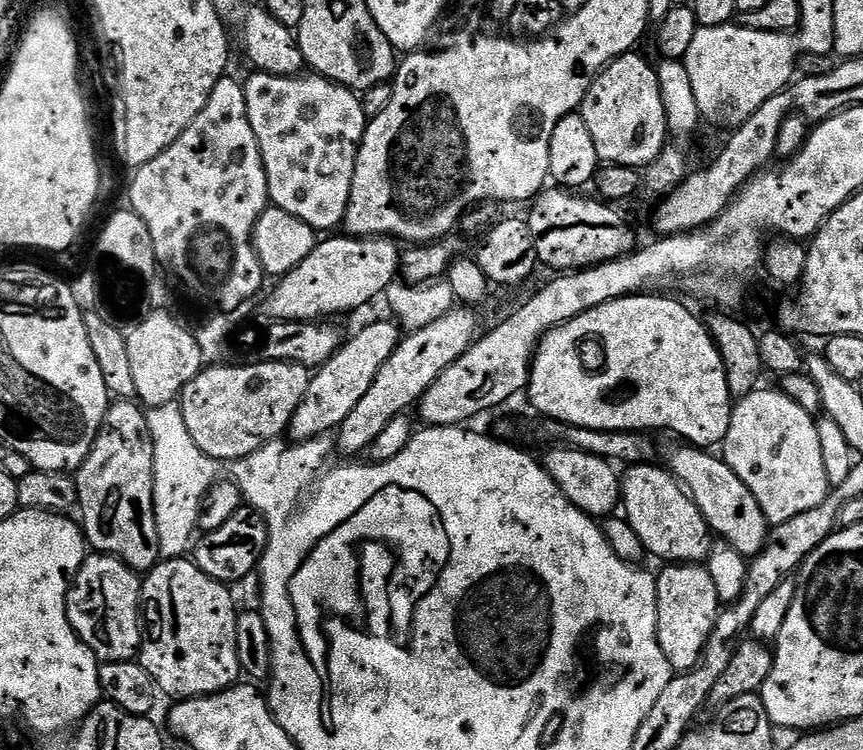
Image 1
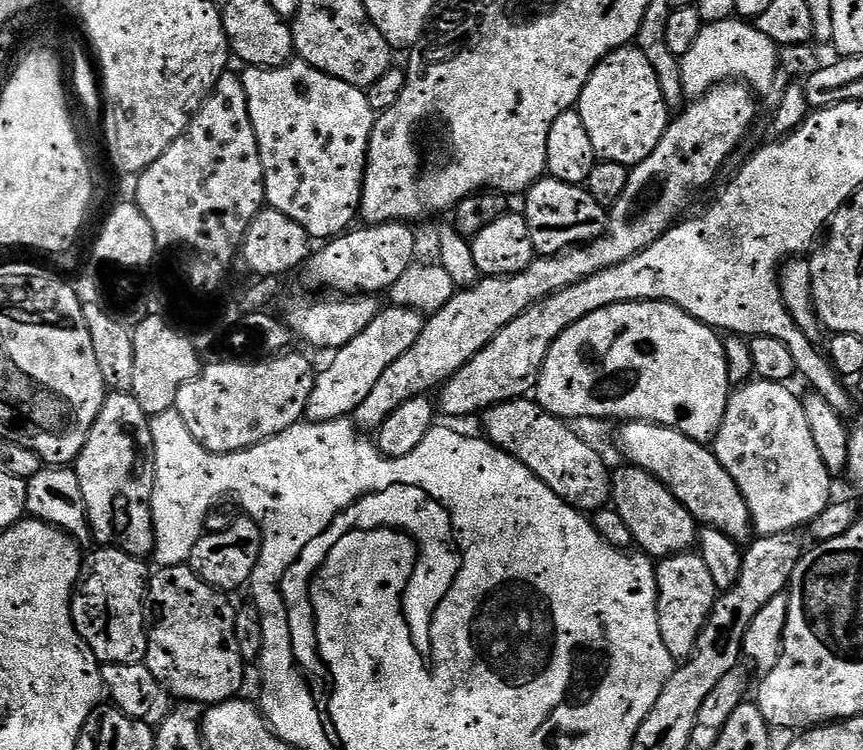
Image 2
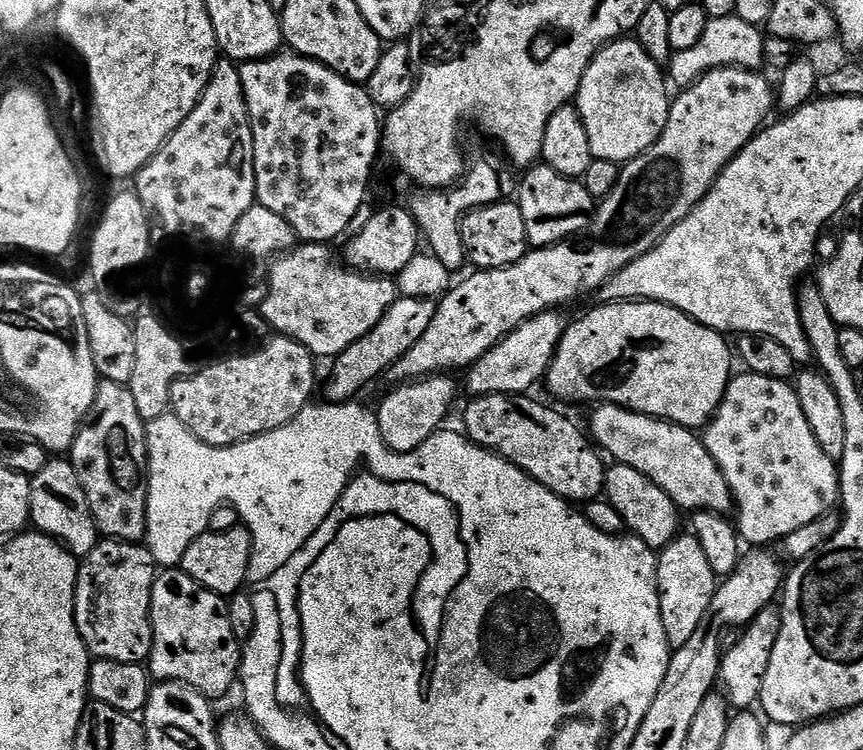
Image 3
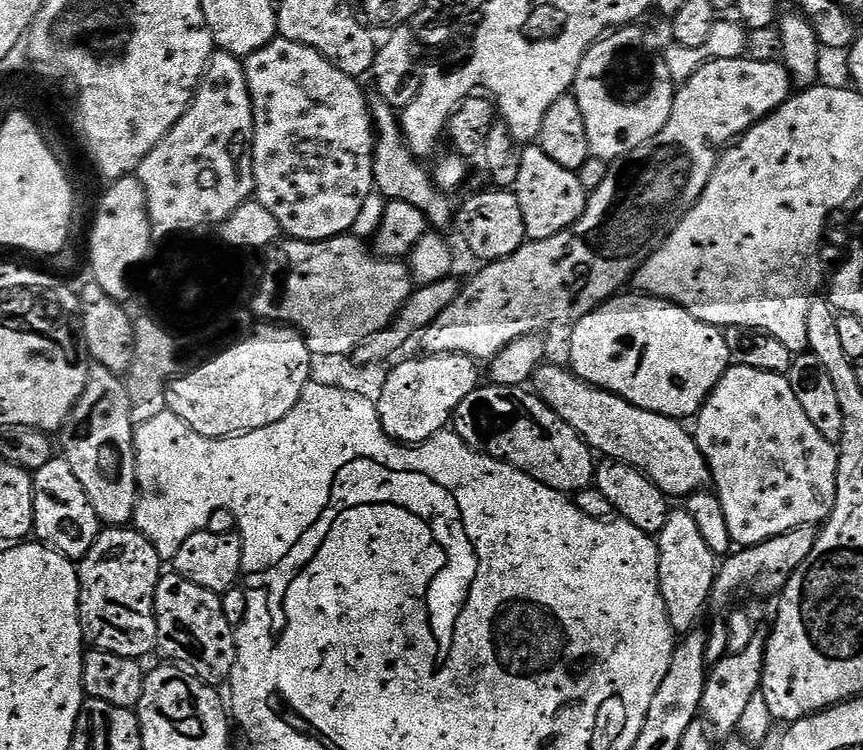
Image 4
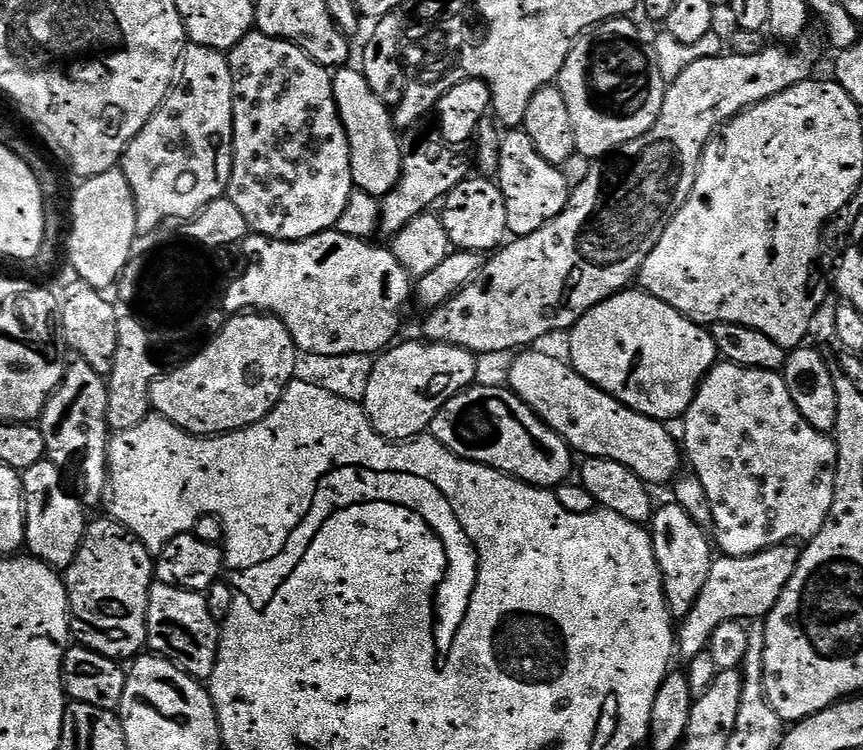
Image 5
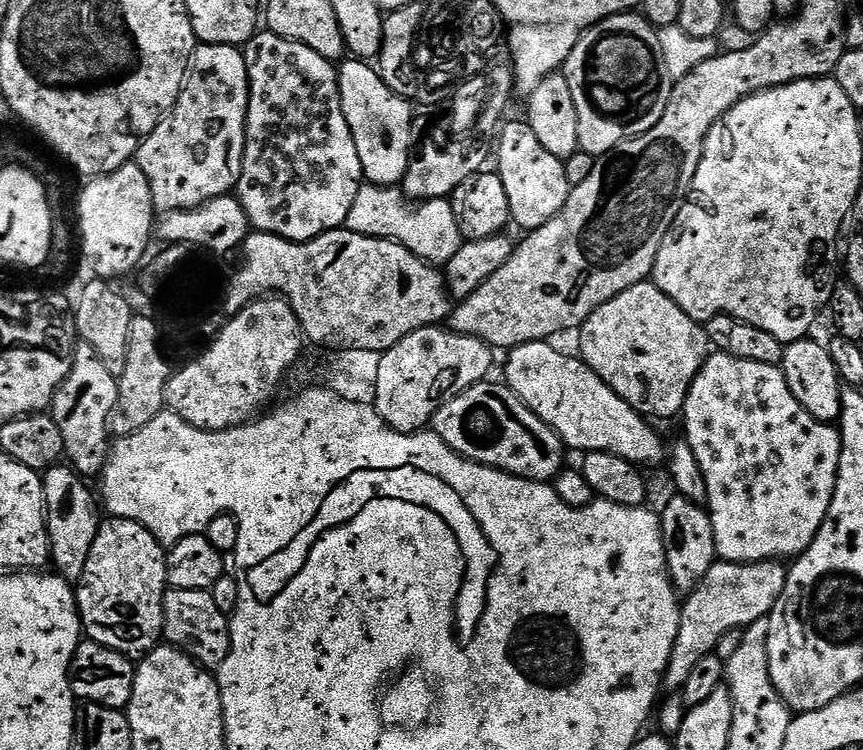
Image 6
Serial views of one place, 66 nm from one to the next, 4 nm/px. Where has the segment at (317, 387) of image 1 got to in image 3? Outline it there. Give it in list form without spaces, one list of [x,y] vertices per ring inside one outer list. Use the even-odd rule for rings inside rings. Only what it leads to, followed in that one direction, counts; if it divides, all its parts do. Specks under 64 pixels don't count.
[[[423,296],[397,298],[390,306],[390,310],[386,310],[382,322],[378,322],[378,326],[374,326],[374,330],[370,330],[370,334],[358,338],[358,342],[354,342],[354,346],[350,346],[343,354],[335,357],[333,364],[336,365],[333,366],[332,377],[328,380],[327,399],[332,402],[351,401],[353,398],[359,397],[356,395],[371,380],[376,380],[379,376],[383,377],[401,356],[408,353],[410,346],[414,346],[414,342],[418,342],[418,338],[422,338],[422,334],[426,334],[430,322],[434,322],[436,306],[435,299]]]

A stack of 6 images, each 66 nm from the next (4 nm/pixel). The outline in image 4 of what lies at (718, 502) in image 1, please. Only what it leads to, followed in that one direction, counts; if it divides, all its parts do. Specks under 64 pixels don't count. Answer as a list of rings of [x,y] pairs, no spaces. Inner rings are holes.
[[[541,363],[530,377],[531,391],[543,400],[547,408],[554,410],[554,414],[558,414],[562,422],[571,426],[588,443],[593,453],[636,468],[669,498],[675,498],[675,496],[687,498],[709,487],[708,463],[702,458],[702,452],[698,450],[695,435],[689,429],[687,432],[681,421],[673,420],[671,416],[654,414],[650,410],[636,408],[630,402],[623,400],[621,396],[616,396],[612,392],[596,388],[593,384],[587,384],[584,380],[578,379],[576,373],[567,367],[559,368],[556,364],[548,363]]]

